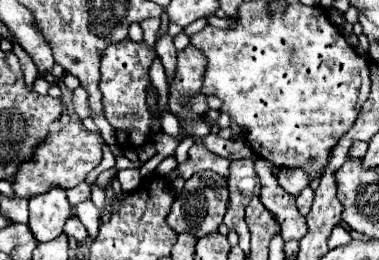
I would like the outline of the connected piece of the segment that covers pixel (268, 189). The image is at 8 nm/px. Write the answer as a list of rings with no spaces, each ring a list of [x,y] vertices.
[[[256,157],[254,168],[260,178],[261,190],[259,198],[264,206],[276,216],[278,224],[282,226],[282,238],[288,240],[302,240],[306,232],[306,220],[300,216],[296,207],[296,200],[292,194],[278,184],[277,177],[272,171],[275,166],[267,159]]]

